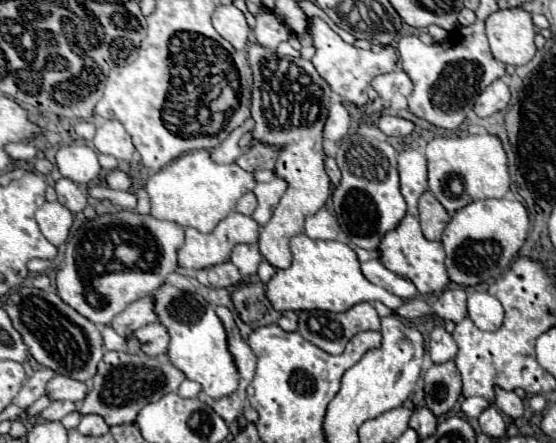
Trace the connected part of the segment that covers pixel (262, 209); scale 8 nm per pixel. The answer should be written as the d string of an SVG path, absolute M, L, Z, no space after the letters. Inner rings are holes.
M273 178L271 182L257 184L253 188L253 194L257 196L257 208L255 208L255 212L253 212L251 218L259 226L265 226L269 222L269 218L271 218L275 206L277 206L277 202L279 202L279 198L281 198L281 194L285 192L285 188L287 188L285 180L281 180L281 178Z

